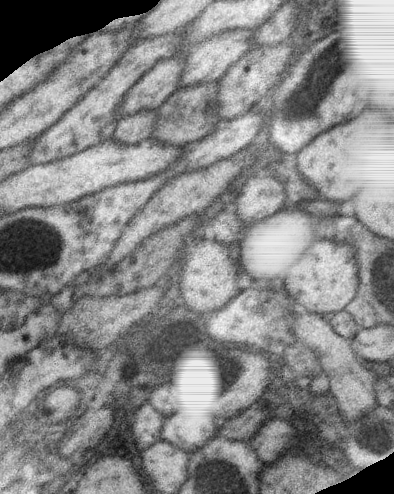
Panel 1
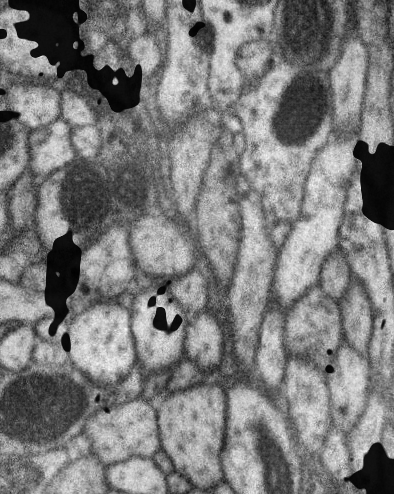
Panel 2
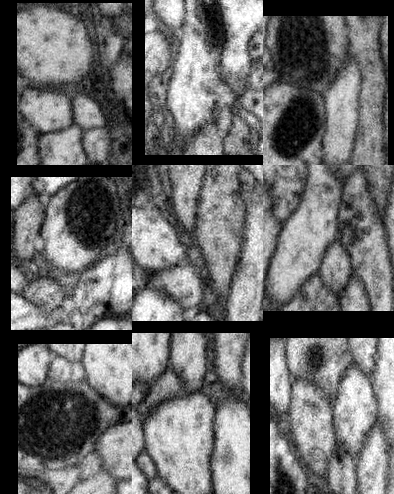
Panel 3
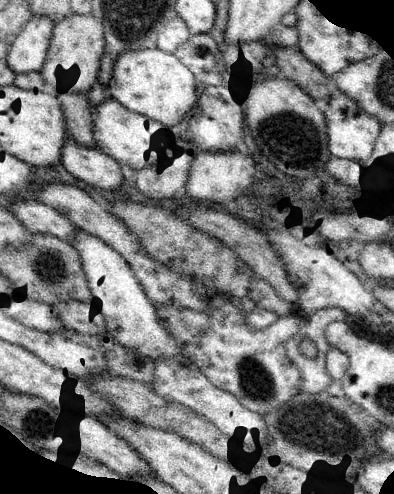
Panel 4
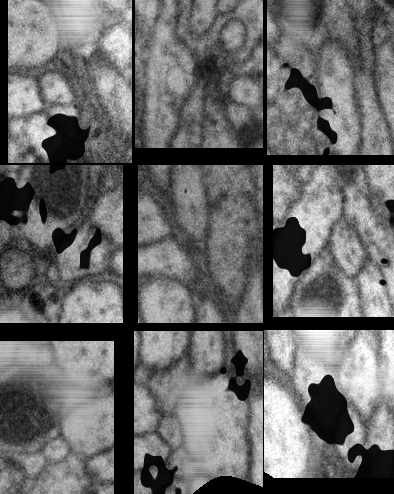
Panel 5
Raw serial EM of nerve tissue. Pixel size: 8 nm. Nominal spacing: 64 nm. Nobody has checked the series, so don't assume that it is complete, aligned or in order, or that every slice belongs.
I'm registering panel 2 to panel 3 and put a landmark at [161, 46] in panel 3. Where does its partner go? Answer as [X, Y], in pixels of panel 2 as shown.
[148, 56]

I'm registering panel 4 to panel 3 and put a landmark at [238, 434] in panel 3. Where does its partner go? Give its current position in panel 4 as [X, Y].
[8, 177]

